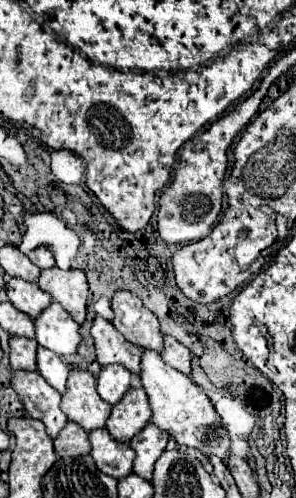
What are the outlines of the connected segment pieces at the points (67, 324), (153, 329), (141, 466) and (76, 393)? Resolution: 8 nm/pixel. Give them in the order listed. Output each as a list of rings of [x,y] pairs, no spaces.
[[[52,302],[38,318],[36,318],[36,342],[58,356],[76,354],[78,344],[82,340],[80,326],[70,320],[70,314],[56,302]]]
[[[116,292],[112,298],[114,326],[116,330],[134,346],[162,352],[162,332],[158,318],[142,304],[142,300],[132,292]]]
[[[152,422],[138,434],[132,438],[130,446],[136,452],[136,460],[134,460],[134,472],[144,478],[144,480],[152,480],[152,472],[154,472],[154,464],[160,458],[160,454],[164,452],[168,444],[168,434],[162,432],[160,428],[156,428]]]
[[[70,366],[68,390],[62,396],[62,412],[68,420],[82,426],[86,432],[106,426],[112,406],[106,404],[96,392],[96,378],[86,372]]]

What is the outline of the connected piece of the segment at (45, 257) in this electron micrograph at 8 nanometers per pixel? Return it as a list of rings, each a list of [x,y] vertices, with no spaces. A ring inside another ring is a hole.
[[[40,246],[40,248],[32,250],[32,254],[30,254],[30,260],[32,260],[32,262],[38,266],[38,268],[42,268],[42,270],[46,270],[46,268],[52,268],[52,266],[56,264],[56,260],[54,260],[52,252],[50,252],[48,248],[44,248],[44,246]]]

